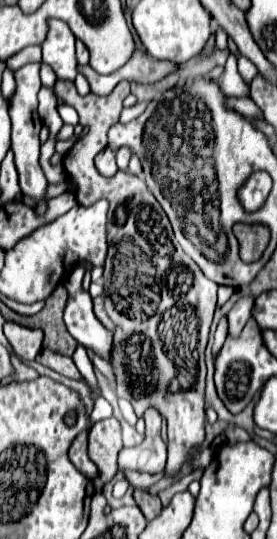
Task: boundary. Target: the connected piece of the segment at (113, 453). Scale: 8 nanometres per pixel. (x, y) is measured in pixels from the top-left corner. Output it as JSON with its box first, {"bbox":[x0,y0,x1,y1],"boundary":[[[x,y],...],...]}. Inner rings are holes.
{"bbox":[88,417,122,491],"boundary":[[[114,417],[98,421],[88,435],[88,455],[100,469],[100,475],[94,479],[96,491],[102,491],[104,483],[108,483],[116,475],[120,449],[122,449],[120,421]]]}

